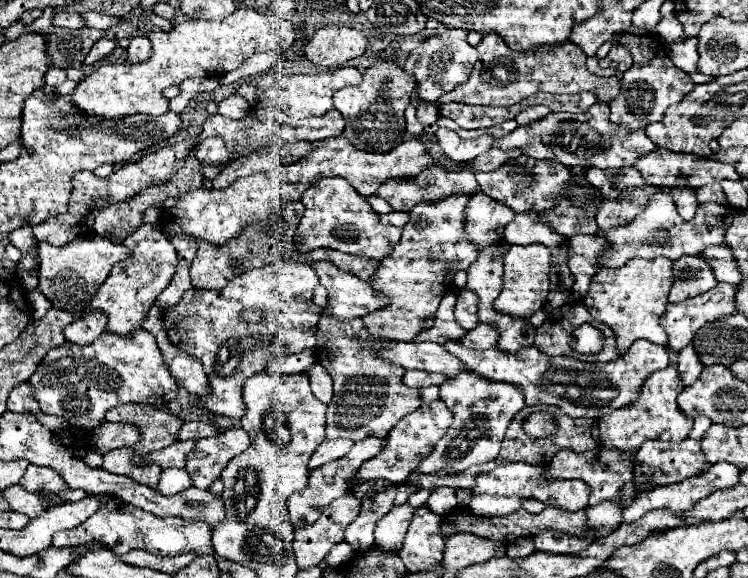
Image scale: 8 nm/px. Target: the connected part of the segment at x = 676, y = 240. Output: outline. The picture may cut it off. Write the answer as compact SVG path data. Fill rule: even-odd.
M656 192L648 198L648 206L644 208L644 212L638 214L630 224L614 228L614 230L606 230L606 232L602 230L596 232L604 240L608 240L608 256L598 258L598 266L600 268L622 268L622 264L626 264L626 260L632 260L632 258L654 260L658 256L664 256L670 260L678 260L682 254L684 256L698 254L706 246L724 242L726 224L728 224L726 220L728 220L728 208L714 204L714 202L698 204L694 218L682 220L680 214L676 212L672 196L666 192Z

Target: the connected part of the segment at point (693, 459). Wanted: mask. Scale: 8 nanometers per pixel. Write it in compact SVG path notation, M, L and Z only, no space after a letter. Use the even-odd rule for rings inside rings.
M686 438L682 442L646 440L636 452L636 472L648 474L656 484L672 484L686 480L702 470L704 456L700 440Z

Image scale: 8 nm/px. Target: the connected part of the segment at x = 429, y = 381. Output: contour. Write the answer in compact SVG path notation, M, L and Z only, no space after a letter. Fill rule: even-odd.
M406 370L404 374L404 384L410 388L426 388L426 386L440 386L446 380L446 376L438 374L428 374L428 372L418 372L418 370Z

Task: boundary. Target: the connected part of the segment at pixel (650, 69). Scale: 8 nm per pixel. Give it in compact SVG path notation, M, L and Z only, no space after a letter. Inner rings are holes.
M632 34L613 35L612 38L617 40L618 44L628 46L628 50L632 52L632 66L630 70L626 70L620 80L622 80L622 92L618 94L618 100L610 100L610 120L618 126L626 126L630 130L638 130L638 128L646 128L652 122L662 120L664 110L672 104L678 104L688 92L692 92L694 84L690 82L688 74L678 70L670 56L668 56L668 46L662 44L658 38L654 36L632 36Z

